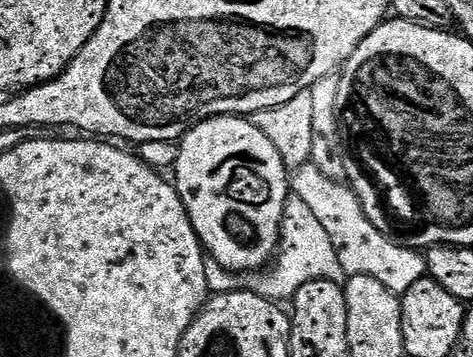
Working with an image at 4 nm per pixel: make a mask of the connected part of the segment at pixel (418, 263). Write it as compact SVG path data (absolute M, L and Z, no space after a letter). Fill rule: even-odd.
M309 163L298 167L291 174L290 189L295 197L303 199L310 206L310 211L322 222L326 235L330 235L330 243L334 243L334 251L338 251L338 263L342 263L345 274L370 275L370 279L378 279L378 283L382 283L390 292L397 295L403 295L414 283L426 277L428 263L425 254L415 249L407 249L404 245L396 245L390 239L386 239L386 235L382 235L382 231L378 231L378 227L374 227L370 219L366 219L366 211L362 211L358 195L347 184L328 179L322 175L317 165Z

